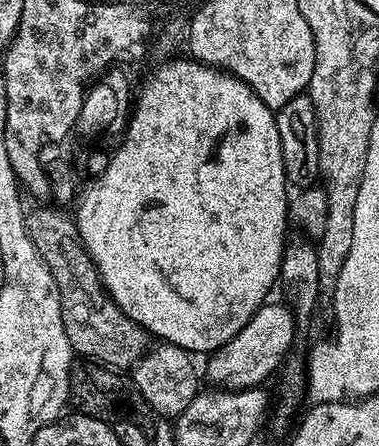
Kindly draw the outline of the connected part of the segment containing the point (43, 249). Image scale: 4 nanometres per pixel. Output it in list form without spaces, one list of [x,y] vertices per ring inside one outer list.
[[[32,206],[25,211],[24,221],[26,222],[26,234],[30,234],[30,242],[34,242],[34,250],[42,254],[42,262],[46,262],[54,278],[54,286],[58,286],[62,326],[66,330],[66,338],[70,342],[73,353],[77,357],[85,356],[88,360],[97,360],[98,363],[105,364],[108,368],[125,368],[125,370],[135,368],[136,363],[143,358],[150,347],[149,333],[145,332],[139,324],[135,324],[104,291],[100,272],[82,242],[75,219],[67,211],[58,208]]]

